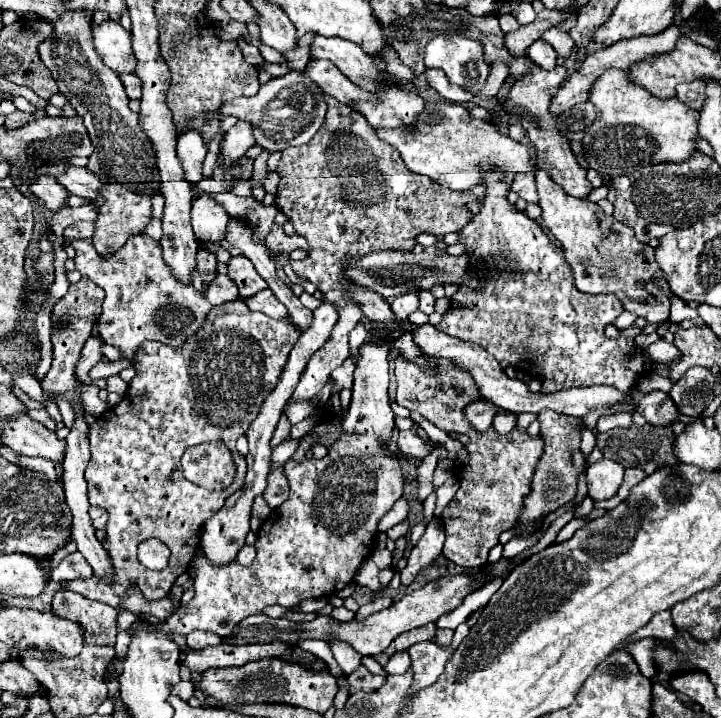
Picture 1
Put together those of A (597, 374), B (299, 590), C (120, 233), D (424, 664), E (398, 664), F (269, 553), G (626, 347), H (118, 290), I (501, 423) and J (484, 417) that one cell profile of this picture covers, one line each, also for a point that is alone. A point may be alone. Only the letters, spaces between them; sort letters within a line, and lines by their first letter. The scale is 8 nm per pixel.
A G
B F
C
D
E
H
I
J

